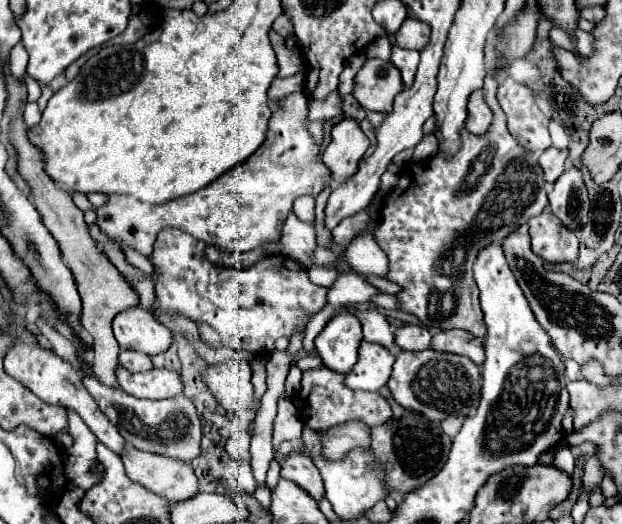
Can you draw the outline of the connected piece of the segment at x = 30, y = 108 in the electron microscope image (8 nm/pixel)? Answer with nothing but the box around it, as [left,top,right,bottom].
[24,104,41,127]

